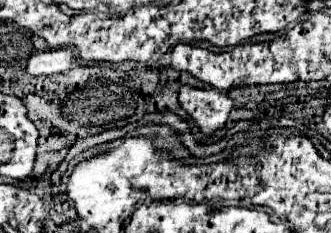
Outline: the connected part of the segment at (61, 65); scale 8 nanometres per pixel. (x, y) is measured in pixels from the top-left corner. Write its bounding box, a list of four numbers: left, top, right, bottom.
[26,47,74,75]

